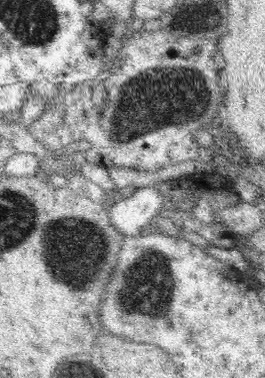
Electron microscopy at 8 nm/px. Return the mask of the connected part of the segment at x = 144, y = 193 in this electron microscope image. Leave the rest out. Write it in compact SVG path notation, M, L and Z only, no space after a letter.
M156 187L137 188L134 194L117 198L110 205L110 223L124 237L138 235L162 208L162 193Z

